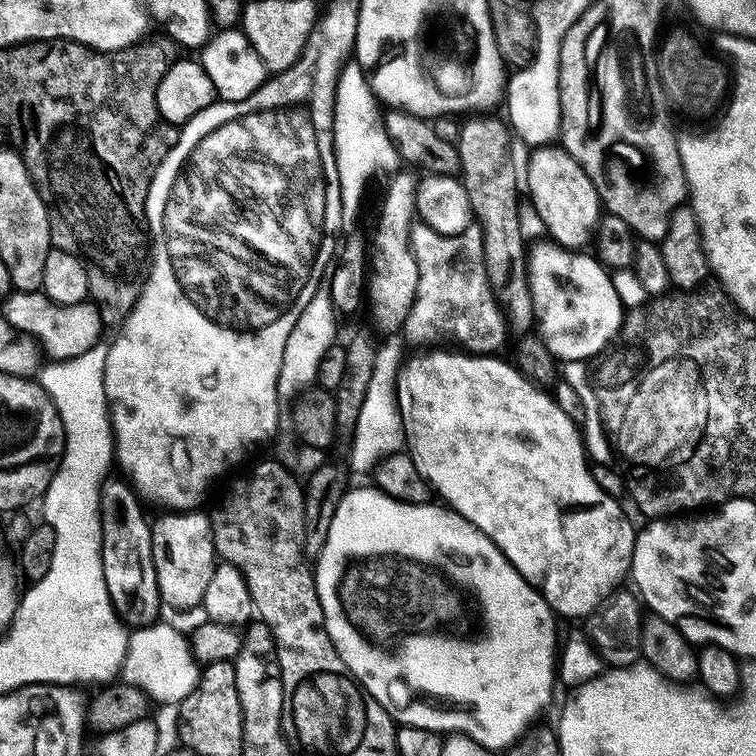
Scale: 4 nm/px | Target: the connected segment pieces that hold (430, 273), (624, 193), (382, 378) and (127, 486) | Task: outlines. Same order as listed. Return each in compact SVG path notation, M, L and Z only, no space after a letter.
M416 222L410 230L410 242L418 266L418 290L414 294L414 302L410 306L408 316L404 319L403 335L408 335L412 340L424 340L427 336L454 336L462 343L459 345L471 353L499 353L504 339L510 336L510 325L505 309L497 299L491 281L488 280L484 261L484 234L479 223L473 222L466 230L447 236L438 234L438 230L430 230L430 226Z
M592 22L570 26L560 47L564 52L564 104L560 107L562 146L584 167L590 182L594 182L601 205L611 215L629 224L641 241L659 242L670 226L674 210L685 203L688 183L684 168L672 168L672 156L668 156L668 172L660 172L660 176L668 176L668 180L656 180L656 188L644 188L644 192L640 192L640 188L632 188L632 184L604 184L604 172L600 172L596 156L584 152L584 128L588 128L588 68L584 68L584 36L588 36L595 26Z
M388 336L385 340L379 341L374 358L374 374L370 378L370 387L366 389L366 402L362 402L362 414L358 414L356 427L350 432L350 436L352 436L352 468L356 472L371 473L381 457L389 456L391 452L399 452L405 447L404 427L394 387L394 373L397 371L398 361L401 359L401 337L397 336Z
M124 478L110 479L105 479L100 485L102 570L112 604L125 625L145 628L161 619L162 609L152 557L152 525L149 517L144 517L145 505L131 483Z

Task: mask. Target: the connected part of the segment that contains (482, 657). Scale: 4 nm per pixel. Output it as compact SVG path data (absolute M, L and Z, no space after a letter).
M367 486L368 488L356 488L345 491L342 502L338 502L338 510L334 510L334 522L330 522L330 530L326 542L322 546L322 550L318 554L320 561L315 561L314 571L316 573L316 589L318 590L318 598L322 602L322 614L324 615L324 629L330 634L330 638L334 642L334 646L338 650L338 654L342 658L342 662L346 662L346 666L354 674L356 681L366 689L367 692L388 711L388 715L392 717L397 725L407 726L409 728L421 728L437 734L459 734L469 736L471 740L484 748L493 750L507 750L517 743L533 727L532 719L547 706L552 700L552 680L557 679L558 665L558 644L556 646L556 623L558 617L552 611L552 607L546 602L546 598L540 591L530 582L526 582L526 578L522 576L515 566L509 562L502 554L502 550L498 550L498 546L494 546L494 542L486 534L482 534L482 530L478 530L478 526L471 524L466 518L462 518L462 514L458 514L453 508L445 506L440 502L429 502L427 504L407 504L401 500L395 500L380 491L375 486Z

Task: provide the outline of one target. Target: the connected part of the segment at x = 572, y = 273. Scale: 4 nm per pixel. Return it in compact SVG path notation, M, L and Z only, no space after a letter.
M544 238L541 244L531 245L528 256L528 289L534 306L534 328L542 342L557 361L591 361L591 356L599 357L621 335L626 309L614 290L612 272L600 263L595 255L584 250L564 248L561 244Z

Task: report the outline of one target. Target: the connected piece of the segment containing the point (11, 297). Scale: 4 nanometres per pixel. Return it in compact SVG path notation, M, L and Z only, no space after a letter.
M9 291L3 297L2 315L8 320L9 327L35 341L53 361L69 360L78 354L86 354L95 344L101 343L100 312L91 302L82 304L55 304L44 295L43 291Z

